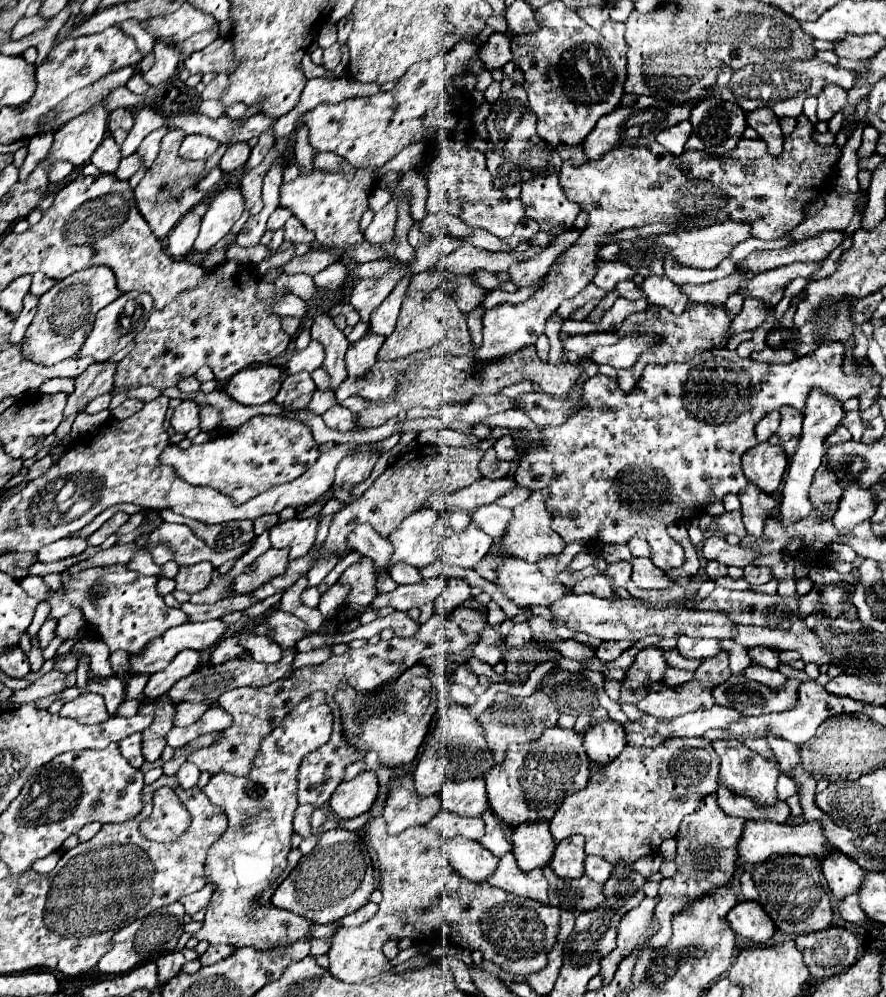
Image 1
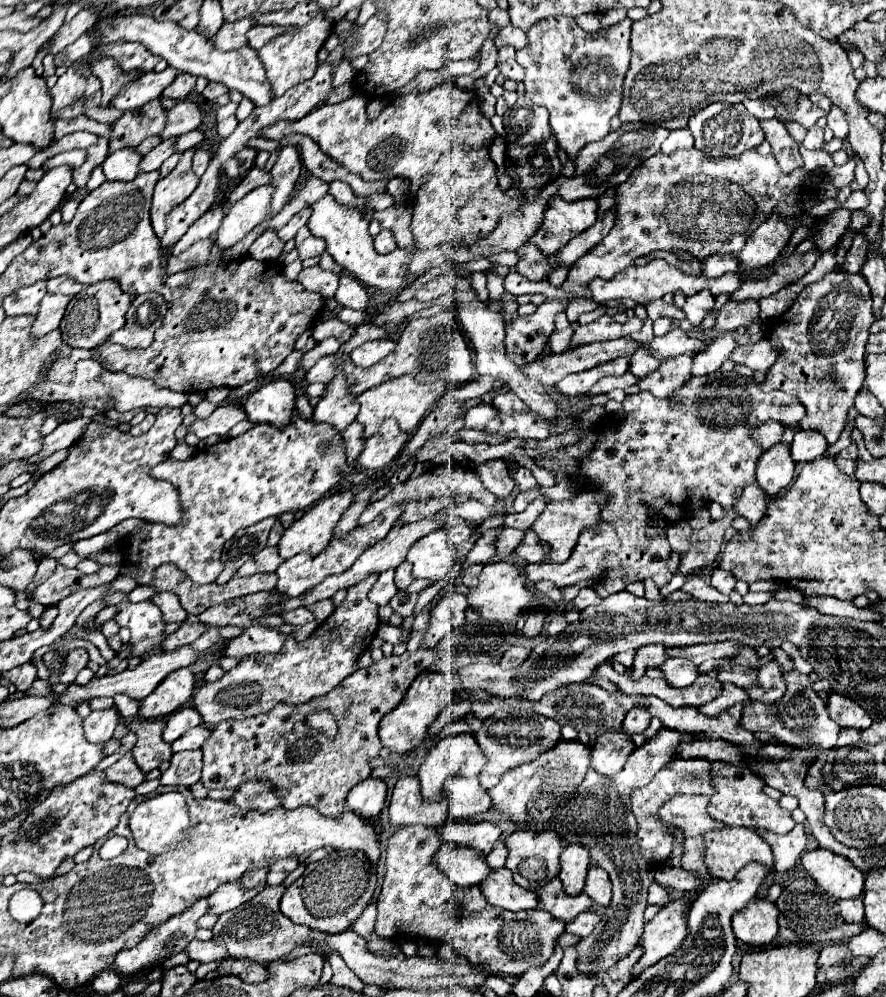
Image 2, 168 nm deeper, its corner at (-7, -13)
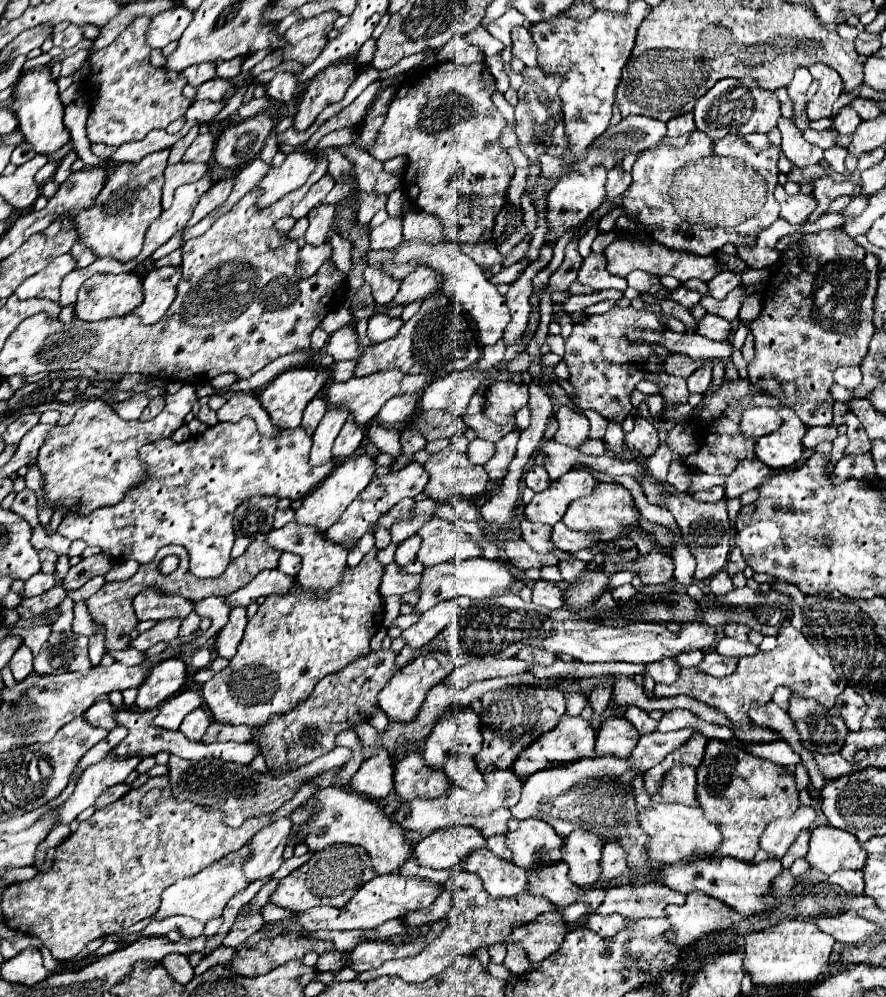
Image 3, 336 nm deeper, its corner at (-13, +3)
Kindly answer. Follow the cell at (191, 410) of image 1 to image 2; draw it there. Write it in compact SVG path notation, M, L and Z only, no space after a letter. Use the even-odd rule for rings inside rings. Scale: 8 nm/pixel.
M221 404L215 408L215 412L209 418L197 418L187 430L197 434L201 440L211 436L211 434L225 436L241 420L245 420L245 412L241 406Z

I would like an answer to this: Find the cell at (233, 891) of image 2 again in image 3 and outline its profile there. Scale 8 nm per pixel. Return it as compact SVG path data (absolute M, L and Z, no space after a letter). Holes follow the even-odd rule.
M281 818L253 836L253 840L249 842L251 856L243 864L243 872L251 882L271 876L281 866L283 848L289 838L291 826L293 824L289 818Z

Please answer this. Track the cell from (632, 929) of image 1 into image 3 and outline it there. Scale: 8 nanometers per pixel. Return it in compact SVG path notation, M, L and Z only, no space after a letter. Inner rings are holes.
M701 892L689 894L683 906L667 906L665 912L673 926L669 938L673 940L673 944L679 946L689 946L745 918L727 904L709 898Z

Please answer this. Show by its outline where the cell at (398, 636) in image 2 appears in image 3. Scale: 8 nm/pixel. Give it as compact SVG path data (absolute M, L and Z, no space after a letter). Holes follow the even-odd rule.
M455 600L439 602L431 610L427 610L415 626L403 630L401 638L405 640L407 646L417 650L417 648L425 646L427 642L431 642L443 628L453 624L457 620L457 616L459 616L459 606Z

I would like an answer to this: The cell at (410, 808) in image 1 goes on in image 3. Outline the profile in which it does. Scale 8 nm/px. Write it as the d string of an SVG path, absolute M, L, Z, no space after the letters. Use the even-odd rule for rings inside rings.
M409 752L395 764L395 792L405 800L437 798L449 788L449 776L439 768L429 768L419 752Z

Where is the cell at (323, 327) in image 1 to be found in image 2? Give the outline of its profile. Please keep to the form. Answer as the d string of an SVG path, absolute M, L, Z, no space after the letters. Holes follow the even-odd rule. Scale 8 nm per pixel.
M337 354L335 378L325 386L321 400L315 406L313 420L329 422L339 432L343 432L355 420L355 416L359 412L359 406L353 400L355 400L355 396L347 392L347 380L343 376L343 356Z

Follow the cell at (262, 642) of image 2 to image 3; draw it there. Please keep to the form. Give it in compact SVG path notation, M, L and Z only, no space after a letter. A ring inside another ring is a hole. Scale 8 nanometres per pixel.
M233 608L227 626L219 632L217 636L217 656L231 660L237 652L237 646L243 638L243 630L247 624L247 616L245 616L245 608Z

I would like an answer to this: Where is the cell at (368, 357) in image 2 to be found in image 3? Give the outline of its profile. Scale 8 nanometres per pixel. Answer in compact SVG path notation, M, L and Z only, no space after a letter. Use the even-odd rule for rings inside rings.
M379 312L379 314L375 314L375 316L369 318L367 336L373 342L383 342L383 340L389 340L391 336L395 336L401 326L403 326L401 318L391 318L391 316Z

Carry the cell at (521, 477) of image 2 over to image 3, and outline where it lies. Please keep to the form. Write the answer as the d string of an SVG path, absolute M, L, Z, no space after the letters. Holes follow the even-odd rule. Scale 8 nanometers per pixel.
M531 466L529 472L525 474L525 484L533 492L543 492L545 488L549 488L549 476L547 476L545 468L543 466Z

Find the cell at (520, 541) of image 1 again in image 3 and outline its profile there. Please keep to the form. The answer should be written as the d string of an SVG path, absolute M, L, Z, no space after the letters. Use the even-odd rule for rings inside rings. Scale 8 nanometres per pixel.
M601 482L591 496L579 498L579 500L569 504L569 508L567 508L565 516L563 516L563 524L567 528L571 528L571 530L583 530L583 532L601 530L601 540L609 542L609 540L615 540L615 538L623 536L621 528L639 526L639 518L641 518L639 508L637 508L631 492L625 486Z

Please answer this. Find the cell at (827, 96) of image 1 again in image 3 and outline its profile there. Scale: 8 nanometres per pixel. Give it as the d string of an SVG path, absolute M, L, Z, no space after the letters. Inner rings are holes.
M845 106L845 108L837 114L837 118L835 118L835 130L837 130L839 134L853 134L853 132L857 130L859 122L861 122L859 114L857 114L853 108Z

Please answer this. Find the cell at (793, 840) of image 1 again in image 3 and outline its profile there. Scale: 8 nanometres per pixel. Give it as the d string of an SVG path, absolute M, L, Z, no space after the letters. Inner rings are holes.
M655 804L651 808L639 808L639 824L647 834L647 848L651 864L673 864L677 860L691 860L703 856L715 856L721 844L721 832L711 824L701 808L683 804Z

